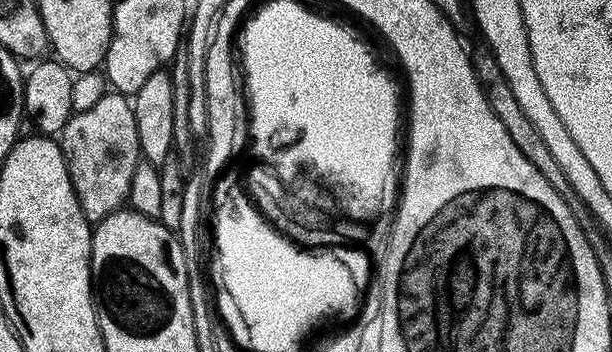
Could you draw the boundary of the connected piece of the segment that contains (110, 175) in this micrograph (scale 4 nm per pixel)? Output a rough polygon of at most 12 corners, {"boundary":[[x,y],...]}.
{"boundary":[[132,101],[74,113],[65,148],[88,222],[127,204],[141,163]]}

